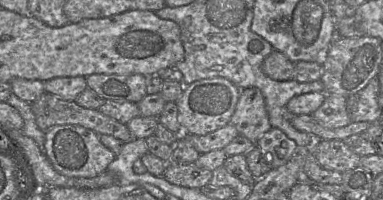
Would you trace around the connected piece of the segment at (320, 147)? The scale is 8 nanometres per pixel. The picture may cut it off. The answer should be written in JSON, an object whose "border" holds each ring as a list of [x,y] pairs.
{"border":[[[317,139],[311,147],[317,162],[325,169],[346,172],[360,165],[360,158],[340,139]]]}

